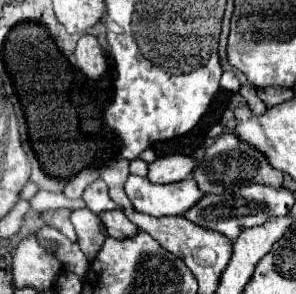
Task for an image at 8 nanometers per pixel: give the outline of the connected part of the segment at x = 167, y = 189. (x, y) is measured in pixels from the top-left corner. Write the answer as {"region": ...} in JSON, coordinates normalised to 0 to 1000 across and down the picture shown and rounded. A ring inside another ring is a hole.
{"region":[[[439,592],[426,612],[426,667],[466,721],[507,735],[601,735],[635,721],[689,653],[676,653],[662,612],[608,612],[581,626],[514,626],[500,605]]]}

